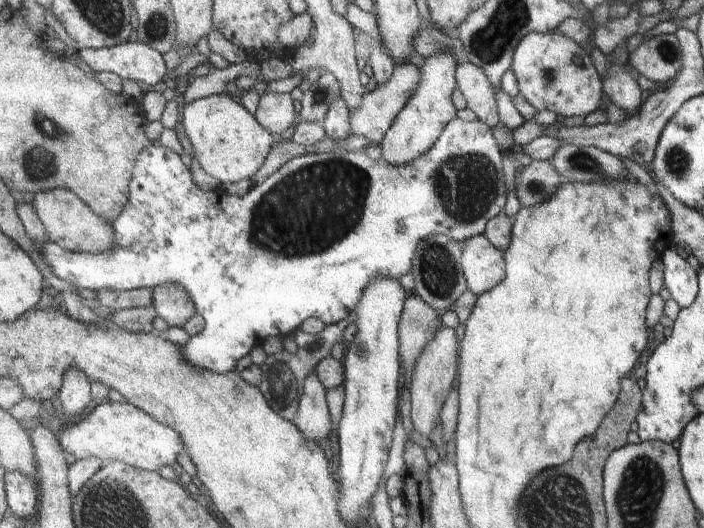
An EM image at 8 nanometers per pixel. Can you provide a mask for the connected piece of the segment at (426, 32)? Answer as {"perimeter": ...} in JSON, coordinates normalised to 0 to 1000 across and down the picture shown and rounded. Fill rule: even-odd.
{"perimeter":[[[605,45],[602,55],[592,64],[589,80],[589,97],[597,102],[599,108],[612,110],[618,102],[643,102],[648,106],[648,112],[655,117],[661,116],[661,87],[653,72],[639,72],[634,68],[628,57]]]}

